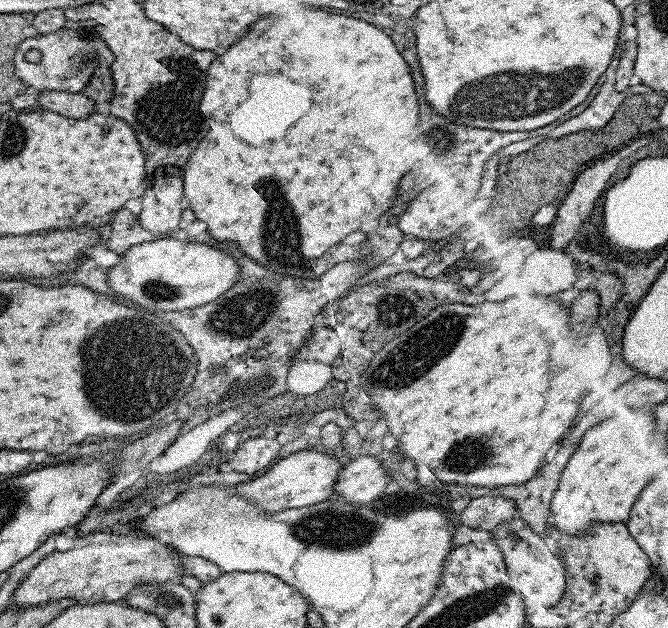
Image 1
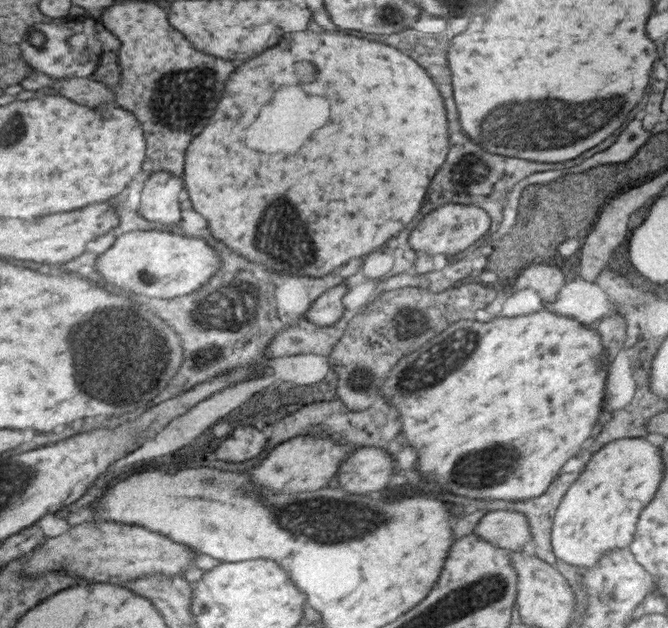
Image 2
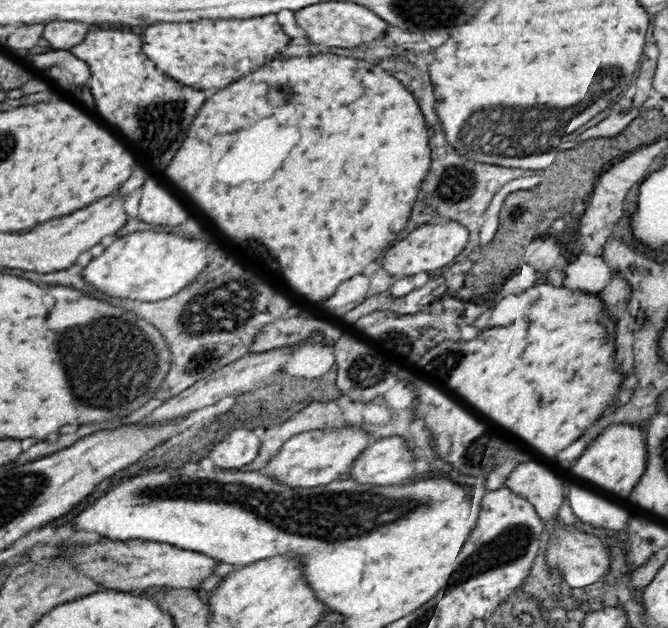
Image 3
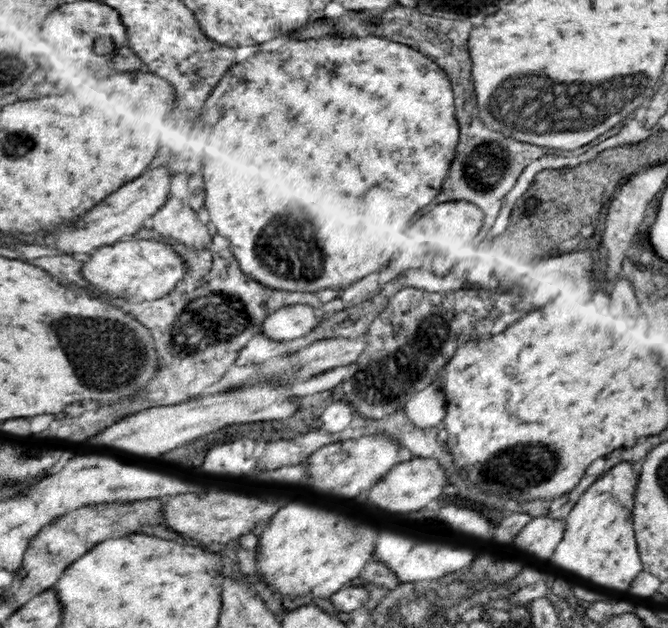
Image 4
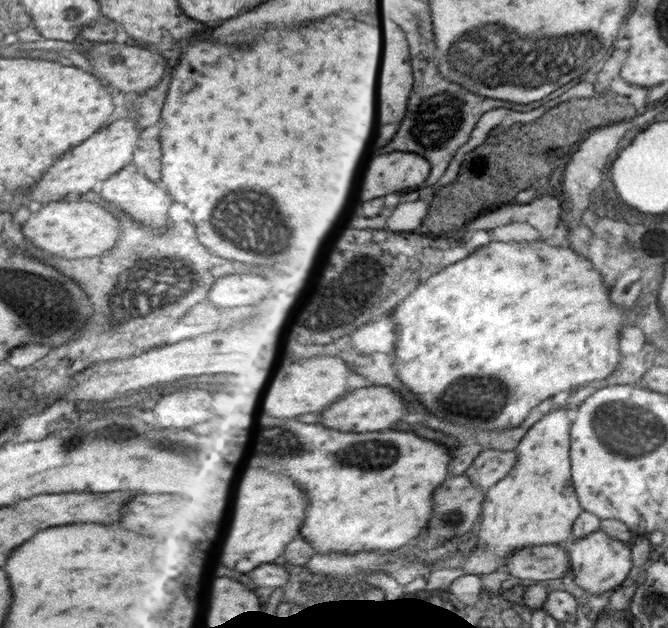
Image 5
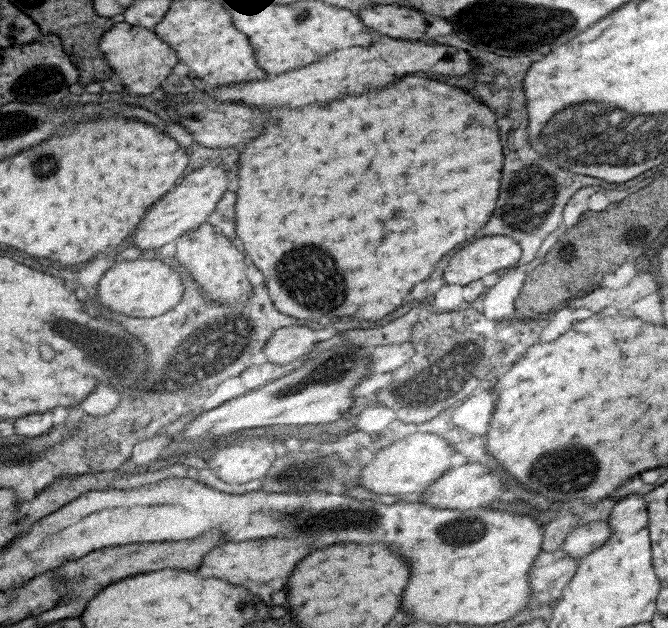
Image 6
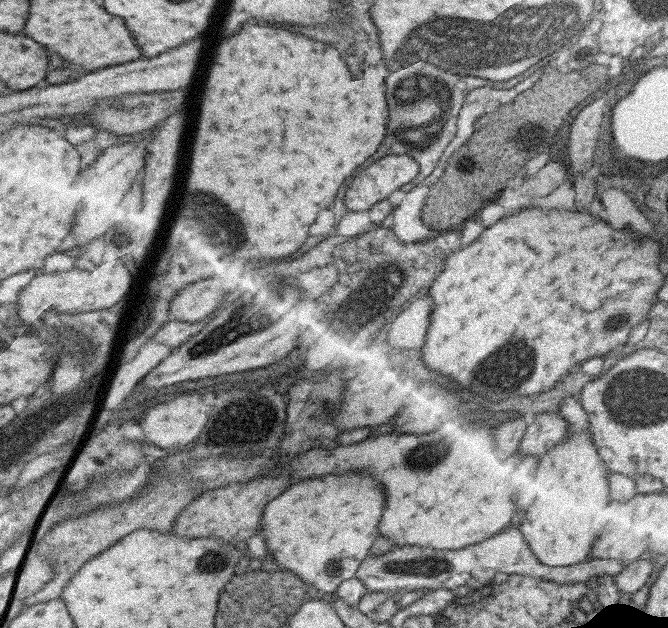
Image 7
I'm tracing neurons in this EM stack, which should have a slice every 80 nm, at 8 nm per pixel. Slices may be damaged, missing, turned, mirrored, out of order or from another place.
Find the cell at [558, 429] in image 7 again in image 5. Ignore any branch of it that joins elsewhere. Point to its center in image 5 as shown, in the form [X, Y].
[487, 468]

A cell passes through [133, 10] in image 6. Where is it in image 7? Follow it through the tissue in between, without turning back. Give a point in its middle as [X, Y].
[7, 15]

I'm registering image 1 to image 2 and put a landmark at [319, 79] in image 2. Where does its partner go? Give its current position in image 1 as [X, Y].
[304, 68]

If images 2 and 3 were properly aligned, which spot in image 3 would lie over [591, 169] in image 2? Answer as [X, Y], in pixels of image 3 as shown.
[581, 144]

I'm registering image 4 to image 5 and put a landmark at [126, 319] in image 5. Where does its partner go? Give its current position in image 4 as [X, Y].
[177, 365]

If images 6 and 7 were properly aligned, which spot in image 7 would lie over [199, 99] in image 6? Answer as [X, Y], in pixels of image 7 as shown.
[79, 89]

